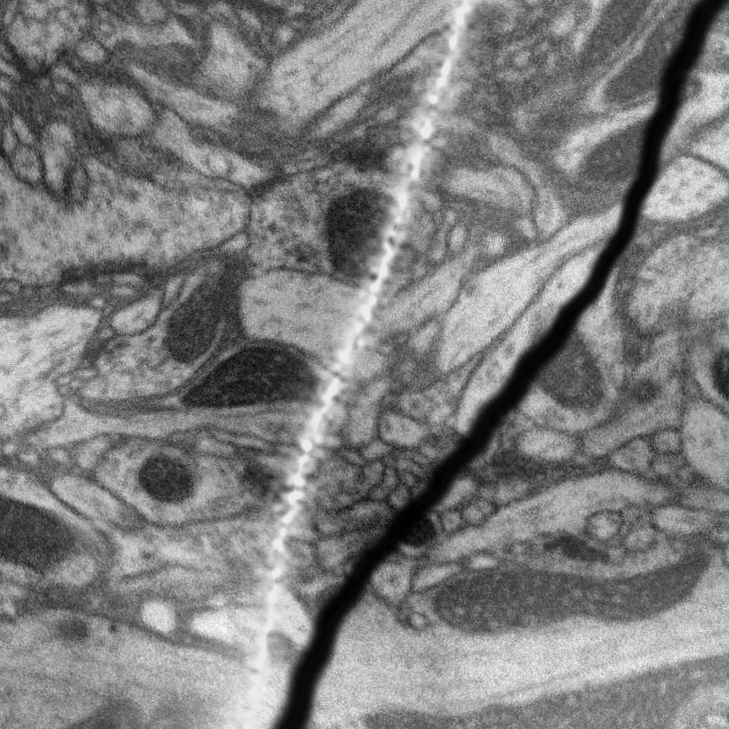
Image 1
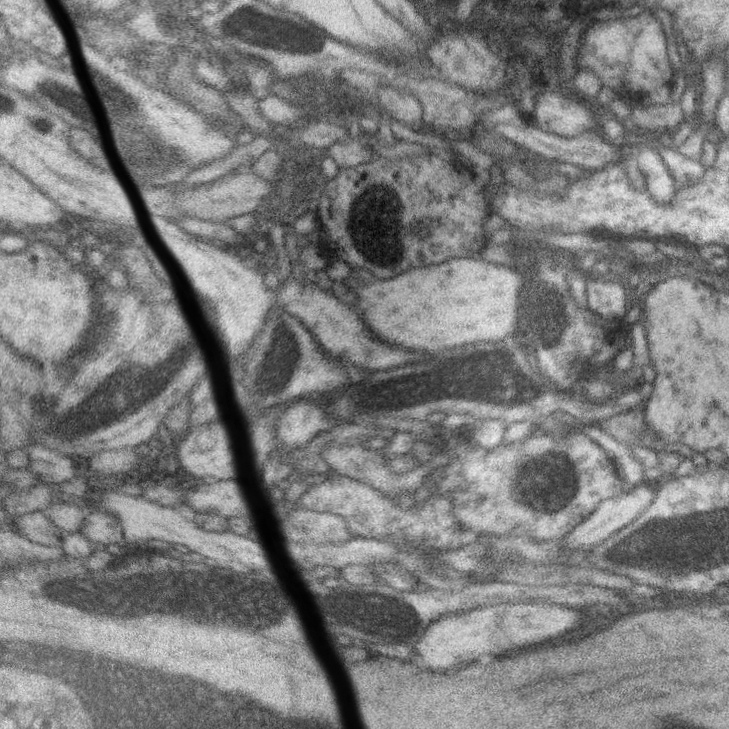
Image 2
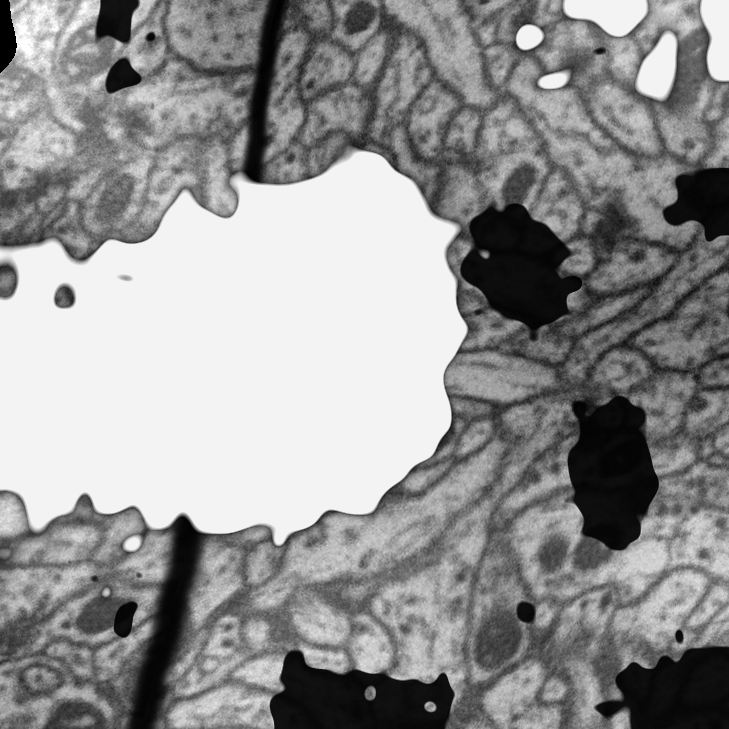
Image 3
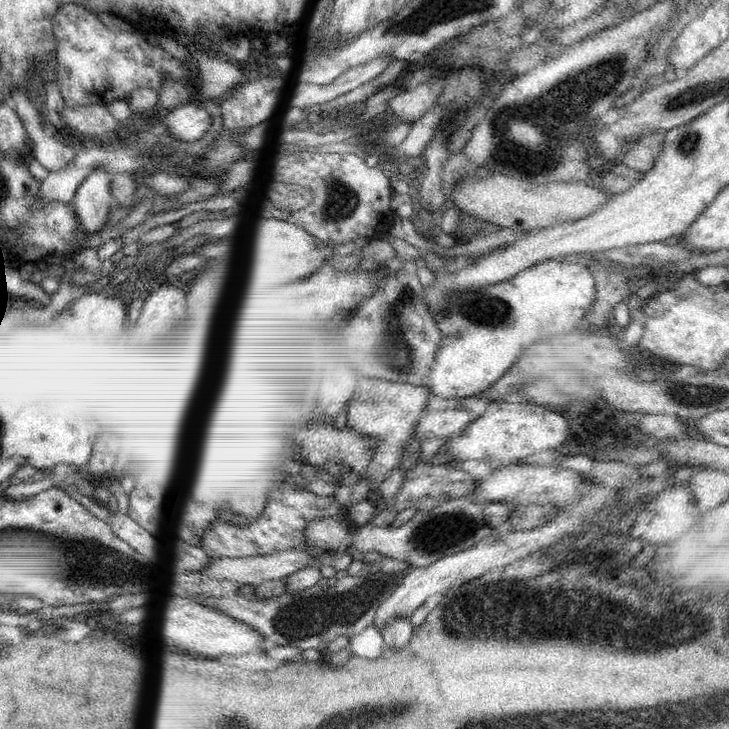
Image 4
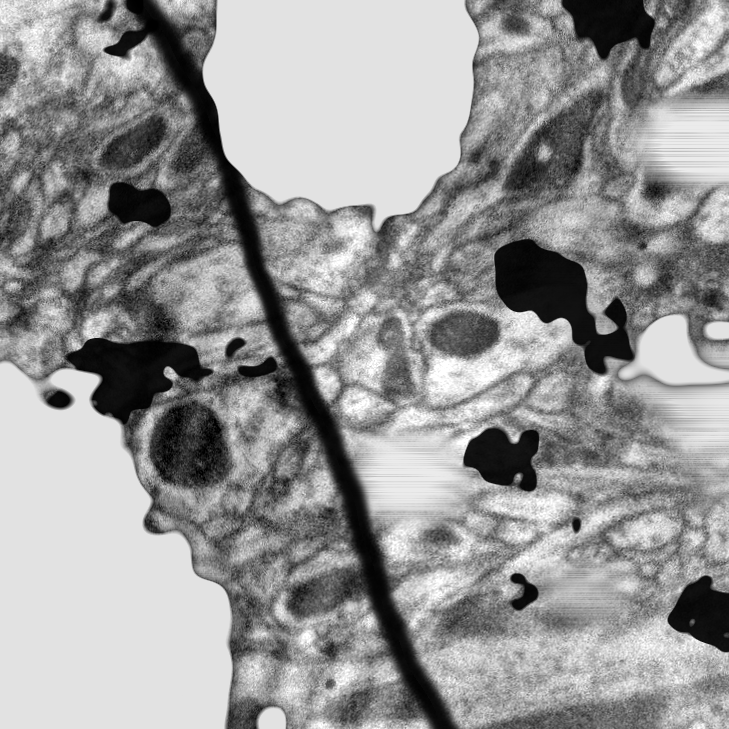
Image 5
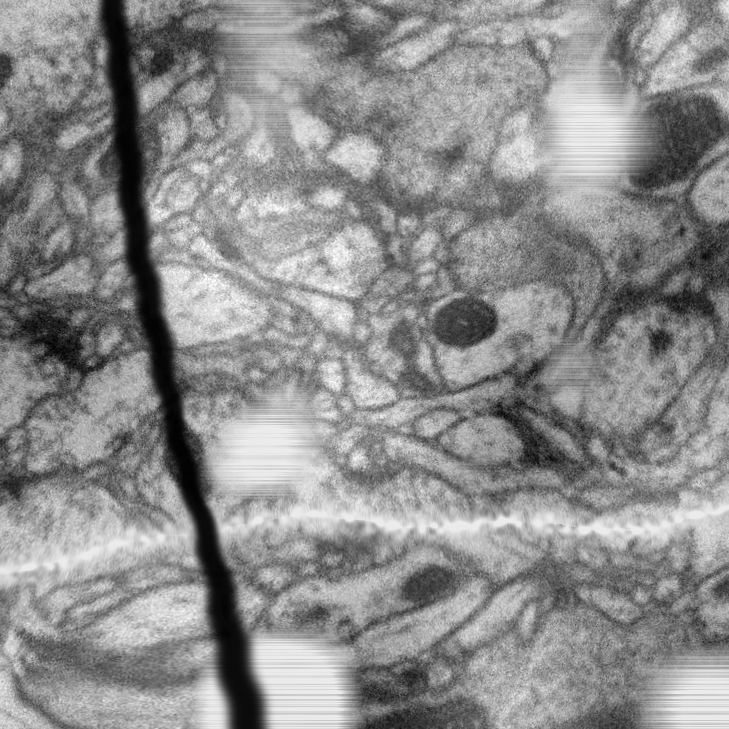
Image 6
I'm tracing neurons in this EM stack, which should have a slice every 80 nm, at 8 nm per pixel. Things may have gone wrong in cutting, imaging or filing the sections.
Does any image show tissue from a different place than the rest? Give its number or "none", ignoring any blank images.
3

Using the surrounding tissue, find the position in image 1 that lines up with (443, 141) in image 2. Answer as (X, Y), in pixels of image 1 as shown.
(277, 163)

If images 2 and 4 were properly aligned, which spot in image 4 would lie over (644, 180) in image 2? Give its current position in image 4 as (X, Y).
(109, 183)

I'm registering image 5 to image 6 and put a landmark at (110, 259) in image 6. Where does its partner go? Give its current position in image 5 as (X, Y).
(89, 259)

